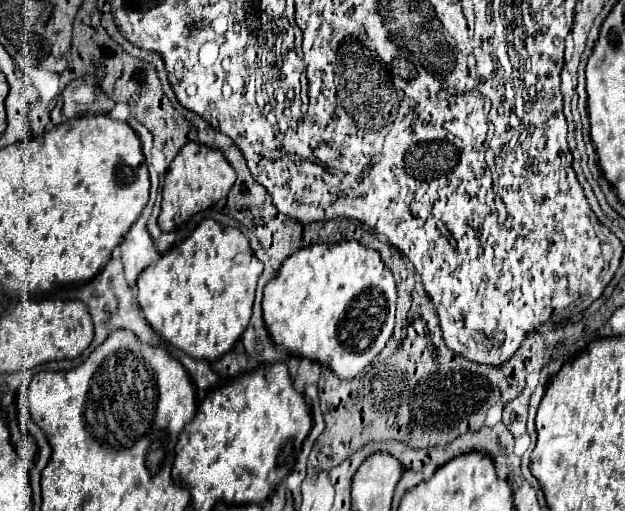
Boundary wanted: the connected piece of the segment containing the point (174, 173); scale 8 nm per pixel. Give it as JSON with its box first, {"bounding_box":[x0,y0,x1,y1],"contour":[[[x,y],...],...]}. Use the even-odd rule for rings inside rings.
{"bounding_box":[158,143,236,231],"contour":[[[186,143],[168,167],[162,187],[162,211],[158,227],[162,231],[174,231],[180,223],[188,221],[194,213],[212,207],[216,201],[226,197],[236,181],[234,169],[218,149],[210,149],[200,143]]]}

